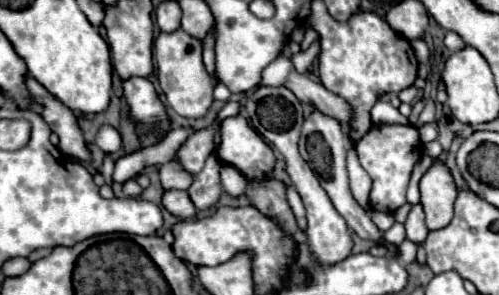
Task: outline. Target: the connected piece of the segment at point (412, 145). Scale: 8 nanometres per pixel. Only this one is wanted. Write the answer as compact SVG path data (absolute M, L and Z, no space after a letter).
M387 125L387 127L373 127L361 141L357 143L357 153L363 169L369 173L373 187L371 187L371 207L383 213L395 213L407 199L407 185L411 179L411 171L415 163L423 155L423 145L419 133L411 125Z

